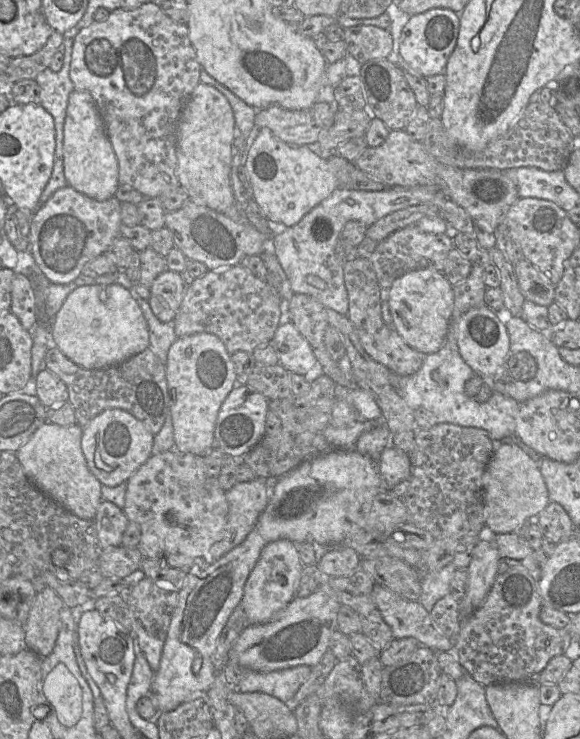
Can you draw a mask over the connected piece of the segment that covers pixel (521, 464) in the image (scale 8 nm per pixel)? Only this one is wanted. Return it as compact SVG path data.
M497 443L482 477L482 490L484 493L485 524L495 534L514 532L526 519L535 519L550 502L539 463L514 443Z

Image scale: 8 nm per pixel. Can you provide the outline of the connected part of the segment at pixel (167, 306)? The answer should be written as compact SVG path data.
M166 269L150 287L149 305L162 322L172 323L182 303L187 285L180 273Z

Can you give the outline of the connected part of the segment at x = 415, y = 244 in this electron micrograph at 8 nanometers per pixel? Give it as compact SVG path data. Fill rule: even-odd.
M410 225L393 232L379 242L368 259L380 287L390 289L394 280L412 270L431 268L443 273L445 260L453 246L453 241L447 233L427 233L415 225Z

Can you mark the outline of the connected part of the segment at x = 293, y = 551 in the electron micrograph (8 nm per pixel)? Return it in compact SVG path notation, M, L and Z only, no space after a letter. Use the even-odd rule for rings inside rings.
M289 539L268 543L246 580L240 601L248 624L261 624L274 618L295 597L304 565L301 562L298 544Z

